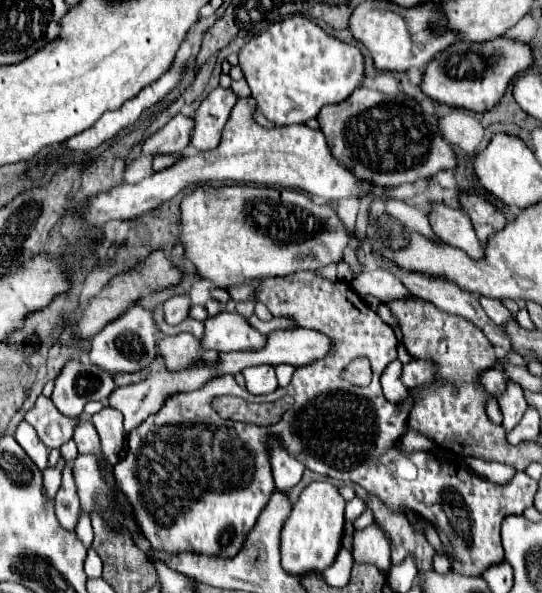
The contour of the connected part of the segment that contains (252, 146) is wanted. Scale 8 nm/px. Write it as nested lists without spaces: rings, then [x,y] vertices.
[[[252,96],[240,98],[226,122],[224,136],[218,148],[208,152],[196,152],[182,156],[174,166],[152,174],[140,184],[116,186],[110,192],[98,194],[88,200],[86,208],[76,212],[88,224],[106,224],[108,220],[134,220],[148,210],[160,206],[162,202],[176,196],[180,190],[204,184],[204,182],[242,182],[242,184],[262,184],[262,186],[284,186],[300,188],[308,194],[322,196],[326,200],[338,198],[366,198],[372,196],[376,184],[360,182],[344,164],[336,162],[334,154],[328,150],[328,142],[320,130],[312,130],[306,124],[286,126],[286,128],[266,128],[254,120],[256,100]]]

